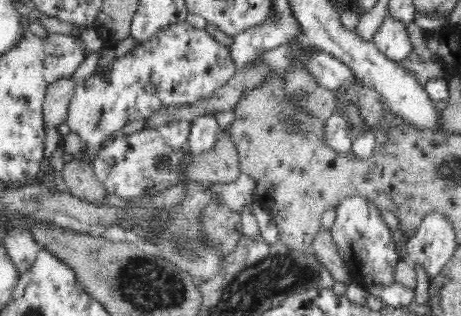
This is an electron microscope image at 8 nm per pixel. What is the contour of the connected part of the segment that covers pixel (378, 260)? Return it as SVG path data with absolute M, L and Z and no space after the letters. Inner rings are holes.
M363 194L346 195L335 206L336 218L329 229L330 240L342 262L347 266L351 284L377 292L378 289L392 287L394 271L400 261L397 243L392 229L382 219L382 209L375 201Z

